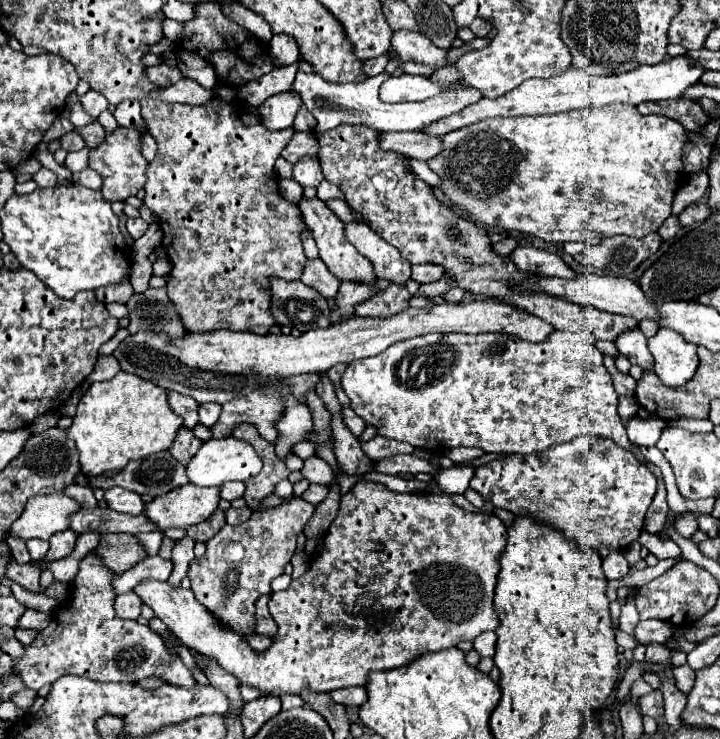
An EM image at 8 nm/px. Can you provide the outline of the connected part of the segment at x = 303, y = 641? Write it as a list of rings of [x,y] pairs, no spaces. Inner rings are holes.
[[[357,480],[355,486],[341,498],[341,506],[337,512],[337,518],[331,522],[327,534],[323,536],[323,550],[313,558],[309,570],[293,580],[289,584],[287,590],[283,592],[275,592],[271,594],[269,600],[269,610],[273,620],[279,626],[277,638],[273,640],[273,646],[263,652],[263,654],[255,654],[247,640],[243,640],[243,636],[235,636],[235,632],[223,628],[213,616],[211,612],[207,612],[193,596],[191,590],[185,588],[175,588],[169,586],[167,582],[159,582],[159,580],[143,580],[141,584],[137,584],[137,588],[133,590],[143,604],[147,604],[155,616],[159,620],[163,620],[163,624],[167,624],[169,632],[175,634],[183,644],[187,644],[189,648],[195,648],[197,652],[211,656],[219,662],[221,668],[225,668],[229,674],[233,674],[241,684],[249,684],[249,686],[257,686],[263,690],[263,694],[271,694],[271,696],[279,696],[281,692],[289,692],[289,694],[299,694],[303,688],[313,690],[313,692],[333,692],[339,688],[349,688],[349,686],[367,686],[369,680],[369,672],[373,670],[391,670],[391,668],[399,668],[399,666],[407,666],[413,660],[417,660],[423,654],[429,652],[441,652],[445,648],[453,648],[463,640],[475,640],[481,632],[487,630],[495,630],[499,626],[499,618],[495,614],[495,606],[493,606],[493,592],[495,592],[495,584],[497,584],[497,574],[501,570],[499,564],[499,556],[505,550],[505,538],[507,538],[507,528],[505,524],[497,518],[497,516],[489,516],[489,514],[475,514],[475,512],[467,512],[463,508],[459,508],[449,496],[437,496],[437,494],[429,494],[429,492],[409,492],[409,494],[399,494],[399,492],[391,492],[387,486],[377,484],[377,482],[369,482],[369,480]],[[369,616],[375,616],[375,624],[367,622]]]

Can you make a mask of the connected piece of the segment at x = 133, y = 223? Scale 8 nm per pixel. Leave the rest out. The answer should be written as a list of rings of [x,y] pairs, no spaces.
[[[129,218],[129,220],[127,220],[127,232],[131,234],[133,240],[141,238],[141,236],[147,232],[147,226],[149,226],[149,224],[147,224],[143,218]]]

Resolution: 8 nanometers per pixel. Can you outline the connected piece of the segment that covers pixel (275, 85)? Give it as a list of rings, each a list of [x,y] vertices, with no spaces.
[[[293,64],[291,68],[283,68],[283,70],[271,70],[269,74],[243,84],[237,96],[245,106],[257,108],[265,98],[277,92],[289,92],[293,86],[295,74],[297,74],[297,64]]]

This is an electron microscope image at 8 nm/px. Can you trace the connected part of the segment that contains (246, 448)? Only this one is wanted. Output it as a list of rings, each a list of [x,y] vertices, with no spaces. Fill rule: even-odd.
[[[221,438],[221,440],[207,440],[199,448],[199,452],[193,456],[193,460],[187,464],[187,476],[189,482],[197,486],[221,486],[229,480],[245,482],[261,472],[261,458],[253,450],[253,446],[239,438]]]

